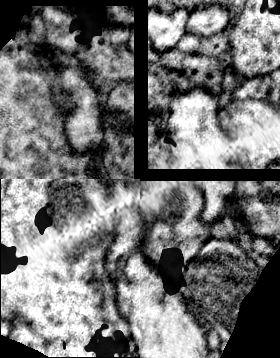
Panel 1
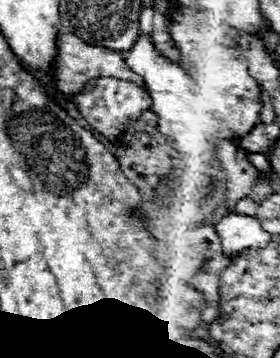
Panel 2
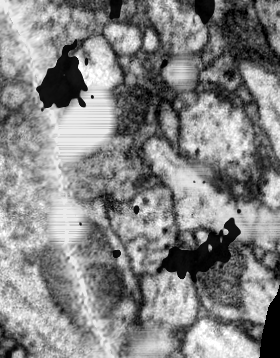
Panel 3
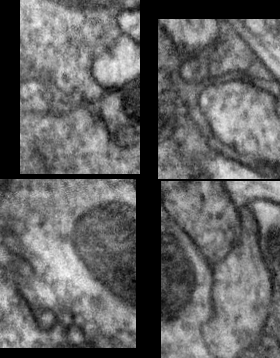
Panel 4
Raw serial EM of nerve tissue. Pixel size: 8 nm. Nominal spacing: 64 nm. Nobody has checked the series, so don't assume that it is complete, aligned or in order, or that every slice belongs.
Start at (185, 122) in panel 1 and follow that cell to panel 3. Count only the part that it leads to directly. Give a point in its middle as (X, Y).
(198, 205)

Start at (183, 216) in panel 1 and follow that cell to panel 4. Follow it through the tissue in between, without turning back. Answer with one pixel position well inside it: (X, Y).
(242, 300)

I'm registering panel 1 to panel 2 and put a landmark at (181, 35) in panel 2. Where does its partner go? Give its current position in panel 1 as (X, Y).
(256, 210)

